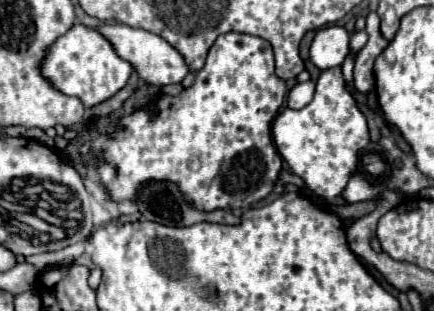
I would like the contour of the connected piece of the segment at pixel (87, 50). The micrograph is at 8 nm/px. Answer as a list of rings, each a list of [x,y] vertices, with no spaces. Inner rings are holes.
[[[81,23],[73,25],[65,35],[55,39],[41,61],[41,75],[61,93],[81,99],[85,107],[95,107],[113,97],[125,87],[131,71],[131,63],[123,61],[97,29],[85,27]]]

